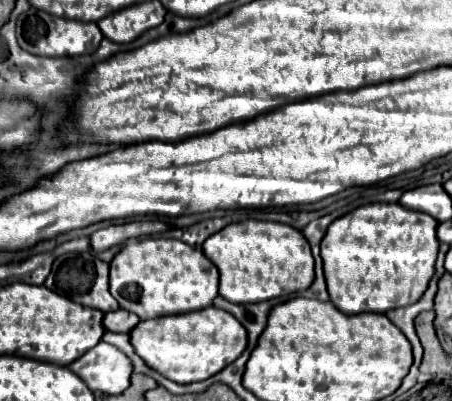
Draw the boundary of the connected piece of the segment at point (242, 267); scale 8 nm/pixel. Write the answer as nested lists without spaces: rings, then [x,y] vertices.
[[[245,220],[229,224],[205,240],[203,252],[219,270],[219,296],[237,304],[287,296],[305,290],[315,278],[315,264],[305,236],[279,222]]]

